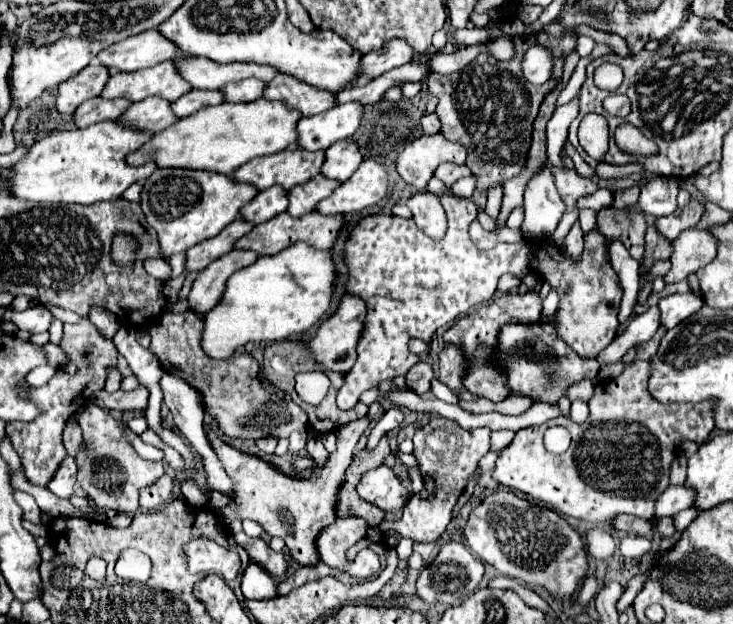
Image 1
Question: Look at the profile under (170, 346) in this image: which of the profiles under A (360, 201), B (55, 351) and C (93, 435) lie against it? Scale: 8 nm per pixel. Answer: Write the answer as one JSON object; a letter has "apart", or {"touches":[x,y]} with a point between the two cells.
{"A":"apart","B":"apart","C":"apart"}

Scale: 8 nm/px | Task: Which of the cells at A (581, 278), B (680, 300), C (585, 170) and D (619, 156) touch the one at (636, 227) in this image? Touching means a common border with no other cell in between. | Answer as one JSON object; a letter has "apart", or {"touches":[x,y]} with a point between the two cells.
{"A":{"touches":[602,234]},"B":"apart","C":"apart","D":"apart"}

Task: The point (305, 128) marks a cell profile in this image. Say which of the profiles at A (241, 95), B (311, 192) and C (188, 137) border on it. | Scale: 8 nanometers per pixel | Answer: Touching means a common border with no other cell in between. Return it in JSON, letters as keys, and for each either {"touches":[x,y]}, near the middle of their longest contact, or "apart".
{"A":"apart","B":"apart","C":{"touches":[296,130]}}

